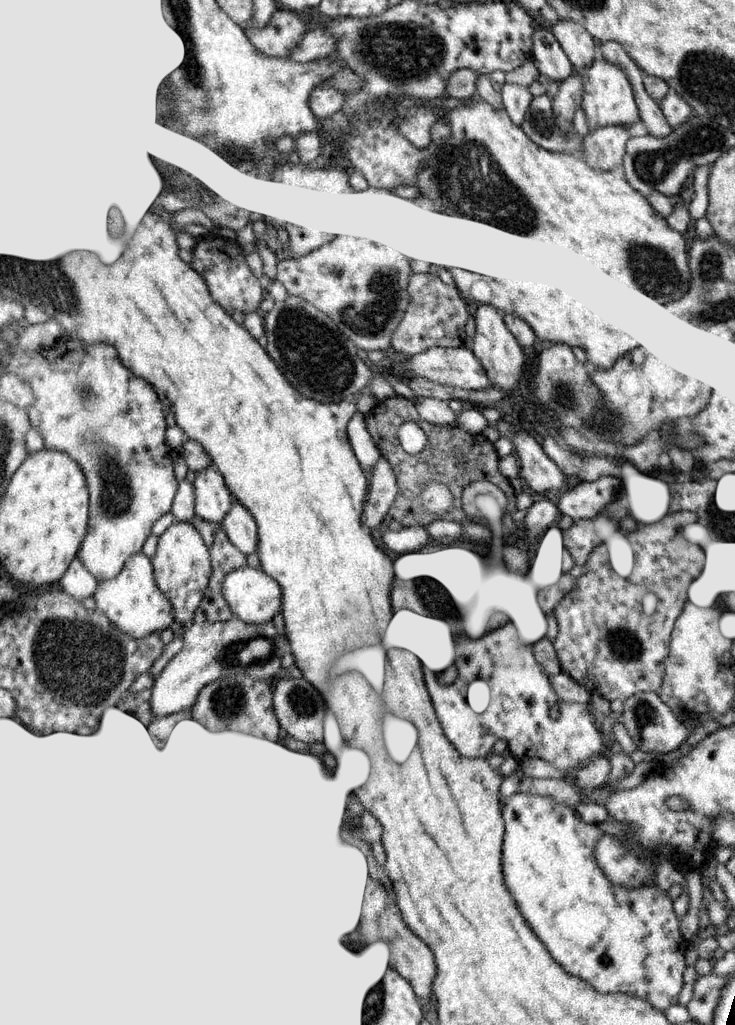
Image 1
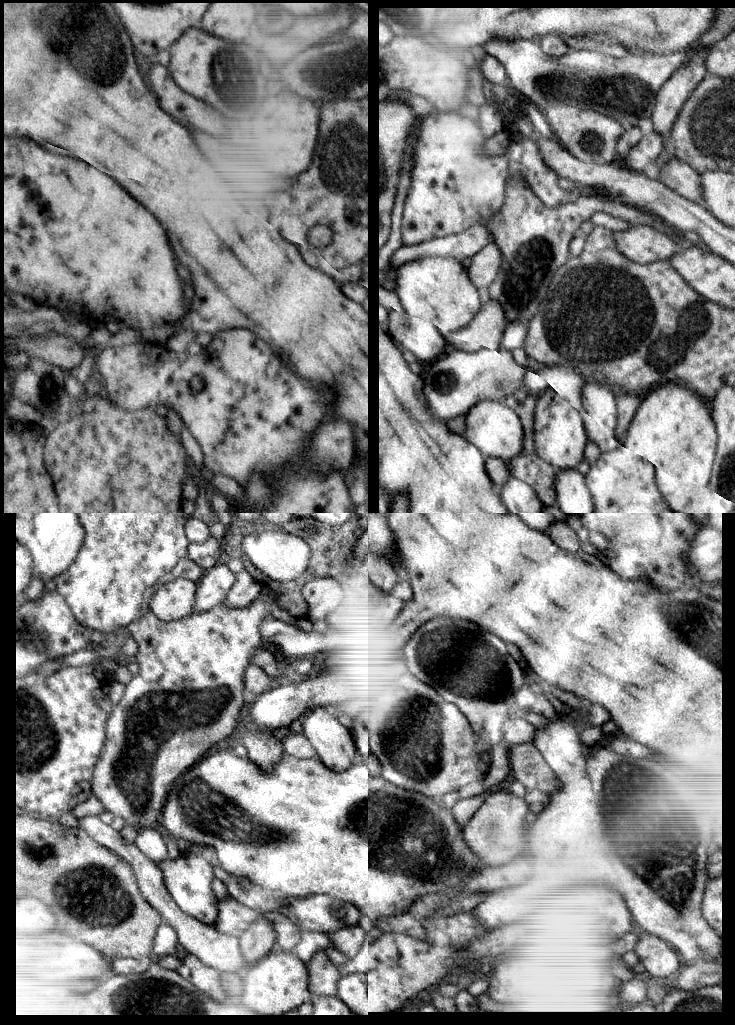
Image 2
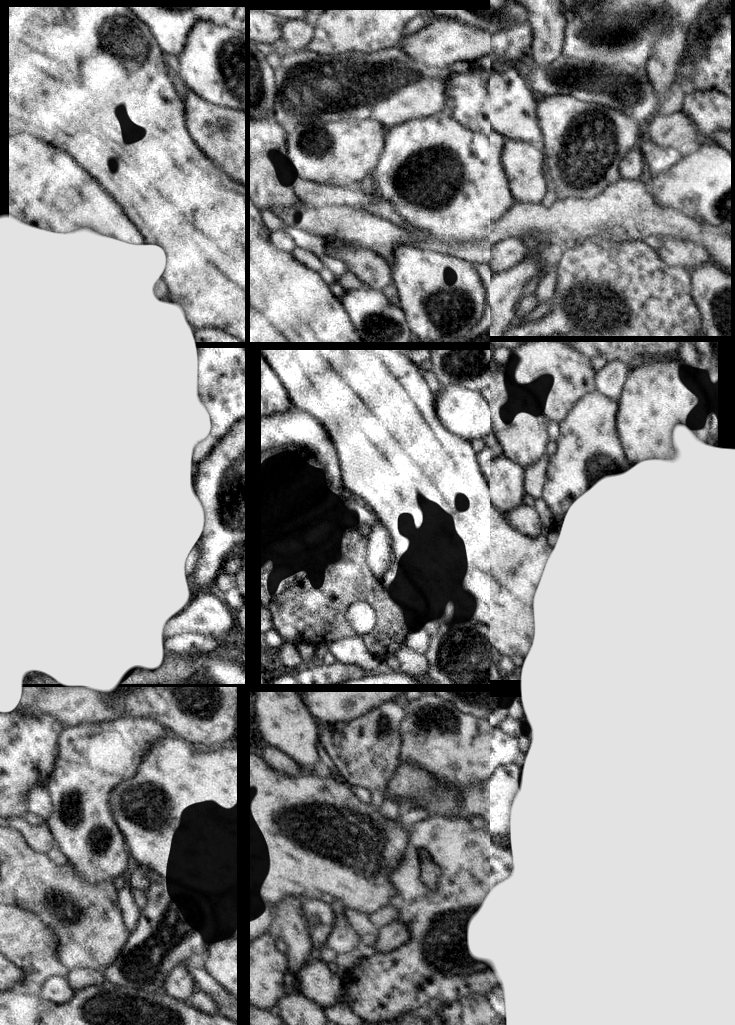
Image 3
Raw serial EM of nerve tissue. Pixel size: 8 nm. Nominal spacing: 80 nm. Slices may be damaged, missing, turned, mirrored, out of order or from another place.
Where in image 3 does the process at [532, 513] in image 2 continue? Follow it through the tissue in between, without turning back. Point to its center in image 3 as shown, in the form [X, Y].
[502, 480]

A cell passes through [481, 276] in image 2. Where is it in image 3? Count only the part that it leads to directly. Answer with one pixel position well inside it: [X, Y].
[509, 253]

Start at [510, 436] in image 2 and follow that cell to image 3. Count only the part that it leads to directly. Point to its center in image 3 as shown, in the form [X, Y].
[464, 411]

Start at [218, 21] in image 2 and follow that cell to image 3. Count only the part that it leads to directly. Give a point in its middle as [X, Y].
[263, 28]

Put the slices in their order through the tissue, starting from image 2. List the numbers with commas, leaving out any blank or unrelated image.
2, 1, 3

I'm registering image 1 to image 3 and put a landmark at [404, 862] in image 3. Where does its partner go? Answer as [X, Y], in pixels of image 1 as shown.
[441, 149]

